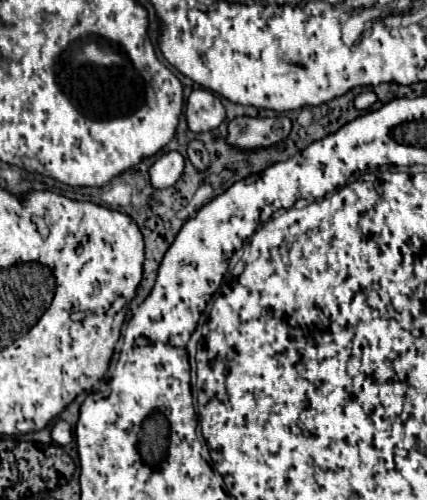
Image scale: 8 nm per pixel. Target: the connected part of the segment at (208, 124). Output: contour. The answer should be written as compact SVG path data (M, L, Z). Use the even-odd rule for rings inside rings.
M195 90L187 102L187 124L194 133L210 131L225 120L225 108L209 90Z

